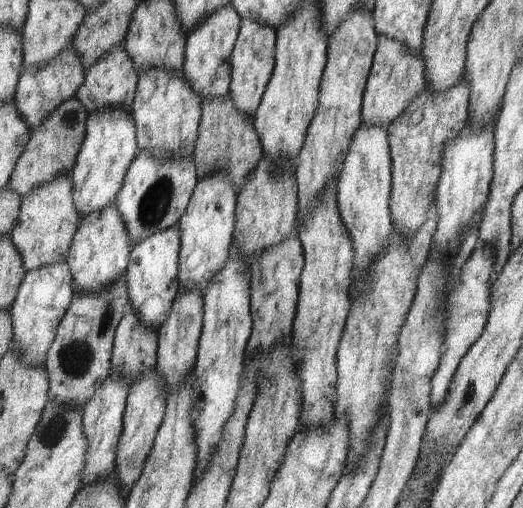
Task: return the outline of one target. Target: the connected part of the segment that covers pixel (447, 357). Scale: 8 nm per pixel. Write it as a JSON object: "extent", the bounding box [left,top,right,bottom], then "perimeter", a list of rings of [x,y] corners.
{"extent":[432,244,496,407],"perimeter":[[[484,244],[478,245],[474,255],[464,263],[462,267],[462,277],[456,281],[454,291],[450,295],[448,302],[450,303],[450,319],[448,319],[448,333],[445,337],[445,345],[441,357],[440,365],[432,378],[432,407],[440,407],[455,379],[456,371],[460,367],[460,361],[463,361],[464,355],[470,351],[471,347],[479,341],[480,335],[484,333],[487,327],[488,317],[490,317],[490,309],[492,307],[492,273],[494,273],[494,265],[496,265],[496,255],[494,251]]]}

